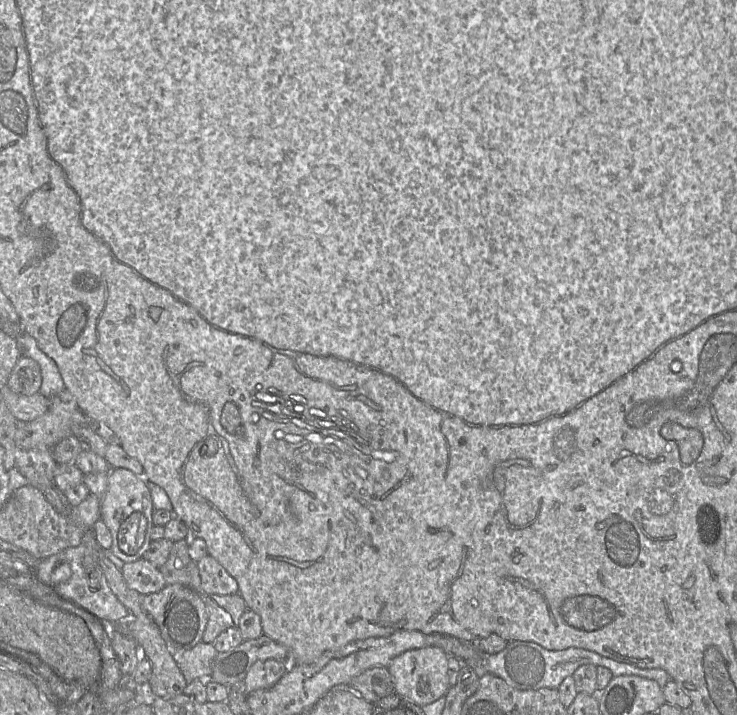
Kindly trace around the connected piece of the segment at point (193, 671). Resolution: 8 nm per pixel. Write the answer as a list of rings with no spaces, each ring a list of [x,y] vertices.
[[[200,642],[189,651],[176,653],[189,682],[212,681],[213,661],[219,653],[213,643]]]

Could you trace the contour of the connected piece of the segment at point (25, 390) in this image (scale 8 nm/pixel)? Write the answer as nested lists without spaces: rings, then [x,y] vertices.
[[[20,356],[8,378],[8,387],[17,394],[31,396],[40,393],[42,375],[39,364],[26,356]]]

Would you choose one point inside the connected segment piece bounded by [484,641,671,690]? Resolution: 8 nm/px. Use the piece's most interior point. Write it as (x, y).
(524, 665)

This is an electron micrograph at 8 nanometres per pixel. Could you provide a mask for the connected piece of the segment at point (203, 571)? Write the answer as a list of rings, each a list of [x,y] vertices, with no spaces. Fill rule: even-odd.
[[[207,554],[197,562],[202,590],[205,594],[231,595],[240,593],[238,580],[214,557]]]

